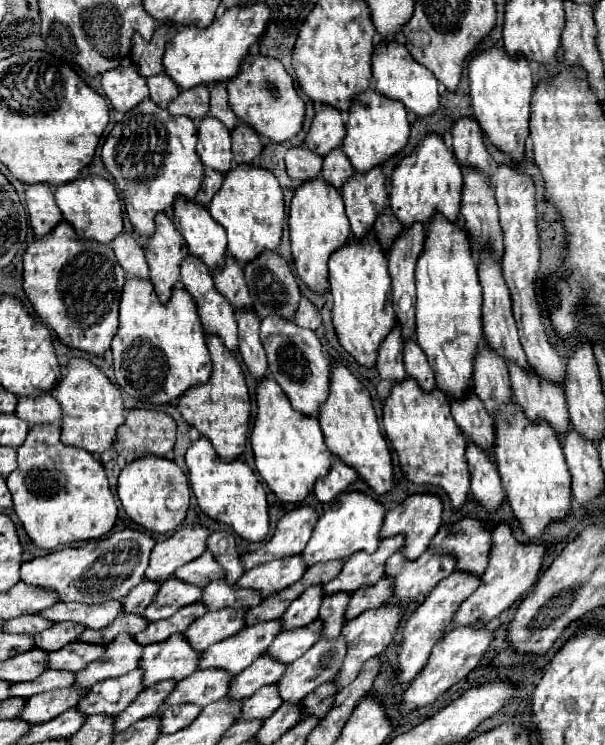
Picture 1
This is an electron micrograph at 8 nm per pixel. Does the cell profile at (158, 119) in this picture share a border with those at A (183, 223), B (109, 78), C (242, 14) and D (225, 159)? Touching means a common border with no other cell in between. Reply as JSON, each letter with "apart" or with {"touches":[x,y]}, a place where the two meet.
{"A":{"touches":[183,197]},"B":{"touches":[135,106]},"C":"apart","D":{"touches":[196,148]}}

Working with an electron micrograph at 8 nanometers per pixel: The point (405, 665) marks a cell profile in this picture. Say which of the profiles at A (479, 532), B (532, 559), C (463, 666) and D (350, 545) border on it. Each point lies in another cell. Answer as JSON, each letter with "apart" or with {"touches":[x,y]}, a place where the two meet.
{"A":{"touches":[469,571]},"B":{"touches":[463,601]},"C":{"touches":[427,660]},"D":"apart"}

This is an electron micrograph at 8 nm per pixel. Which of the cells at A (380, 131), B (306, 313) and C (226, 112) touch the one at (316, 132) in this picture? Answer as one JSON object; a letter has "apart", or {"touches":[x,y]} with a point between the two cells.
{"A":{"touches":[344,130]},"B":"apart","C":"apart"}

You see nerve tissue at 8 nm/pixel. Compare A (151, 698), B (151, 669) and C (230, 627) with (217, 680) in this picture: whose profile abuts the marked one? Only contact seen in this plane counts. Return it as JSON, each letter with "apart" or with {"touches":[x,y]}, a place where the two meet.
{"A":{"touches":[170,693]},"B":{"touches":[188,675]},"C":"apart"}

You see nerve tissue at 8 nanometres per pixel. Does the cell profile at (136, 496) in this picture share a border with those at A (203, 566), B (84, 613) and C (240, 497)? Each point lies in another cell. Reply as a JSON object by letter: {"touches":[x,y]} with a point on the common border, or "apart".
{"A":"apart","B":"apart","C":{"touches":[189,485]}}

